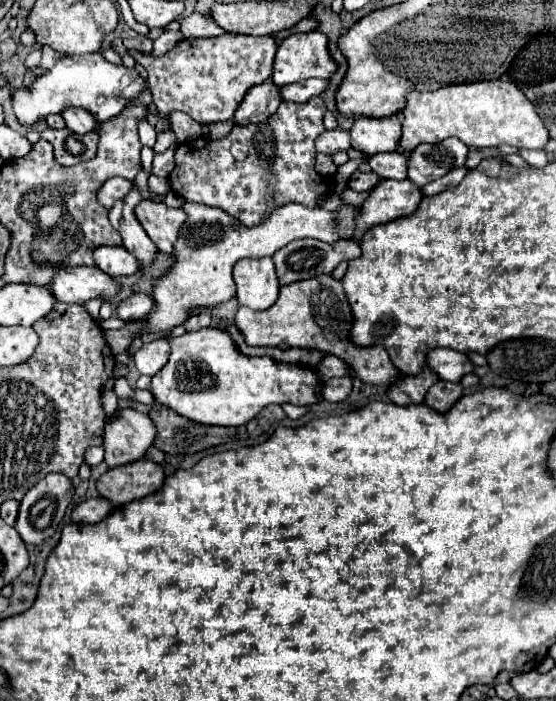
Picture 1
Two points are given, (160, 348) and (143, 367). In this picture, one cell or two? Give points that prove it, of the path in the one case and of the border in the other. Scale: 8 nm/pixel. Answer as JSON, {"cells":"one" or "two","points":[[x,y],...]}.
{"cells":"one","points":[[150,354]]}

